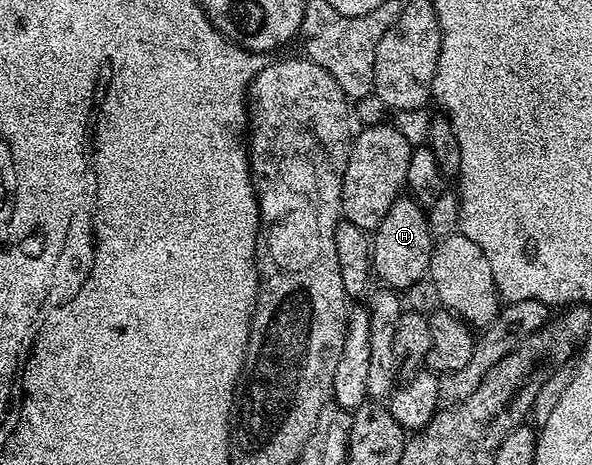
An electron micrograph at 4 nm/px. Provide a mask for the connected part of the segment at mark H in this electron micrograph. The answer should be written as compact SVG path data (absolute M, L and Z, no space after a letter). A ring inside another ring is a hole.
M410 195L395 197L392 207L380 219L377 229L372 233L372 269L382 280L383 286L395 291L404 291L412 283L423 280L430 272L430 256L436 238L430 231L426 218L427 210Z

